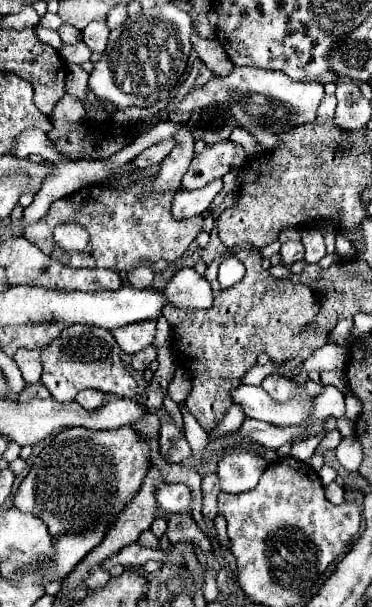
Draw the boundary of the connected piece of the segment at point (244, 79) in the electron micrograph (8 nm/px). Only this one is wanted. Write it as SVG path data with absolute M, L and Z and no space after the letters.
M238 67L226 77L212 77L206 85L192 89L186 99L180 103L180 113L194 113L208 107L228 107L234 115L236 127L244 127L250 133L254 131L270 131L278 135L278 123L284 127L298 127L304 123L312 123L316 119L316 109L324 99L324 85L318 81L302 83L292 81L280 71L268 71L260 67Z

